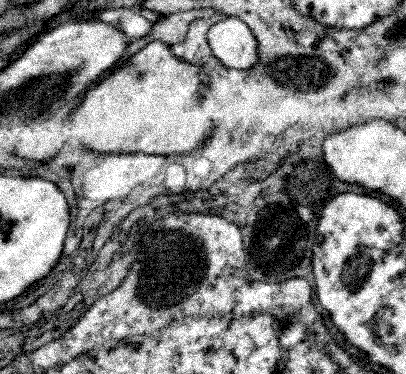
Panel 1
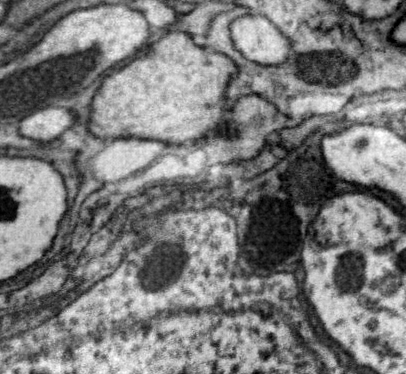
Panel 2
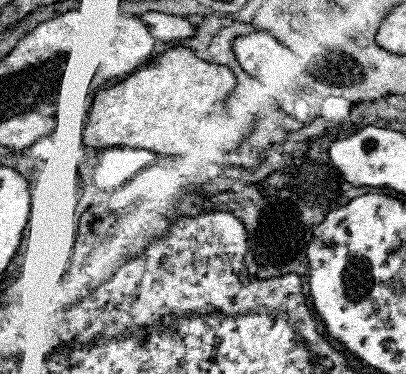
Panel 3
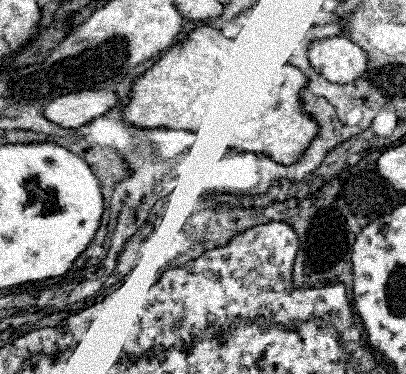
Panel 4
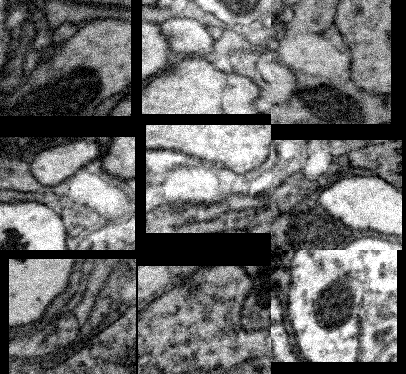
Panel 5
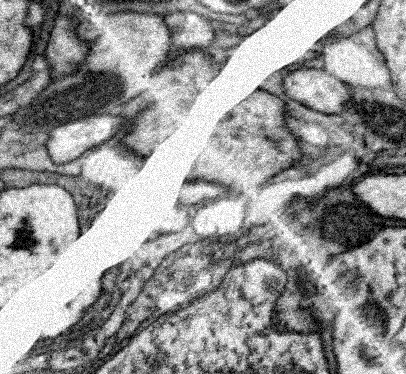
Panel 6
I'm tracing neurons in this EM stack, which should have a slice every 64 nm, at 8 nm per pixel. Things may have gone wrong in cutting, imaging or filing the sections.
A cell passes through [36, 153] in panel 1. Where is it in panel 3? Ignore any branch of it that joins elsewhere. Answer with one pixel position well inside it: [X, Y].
[20, 133]

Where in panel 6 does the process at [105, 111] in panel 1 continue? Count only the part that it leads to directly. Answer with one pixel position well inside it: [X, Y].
[234, 132]

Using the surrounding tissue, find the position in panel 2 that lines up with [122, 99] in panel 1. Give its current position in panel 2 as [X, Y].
[135, 83]

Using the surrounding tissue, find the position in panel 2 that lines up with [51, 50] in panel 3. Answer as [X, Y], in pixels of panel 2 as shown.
[83, 42]

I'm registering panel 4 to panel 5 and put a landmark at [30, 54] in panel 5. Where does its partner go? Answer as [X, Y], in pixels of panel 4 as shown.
[67, 25]

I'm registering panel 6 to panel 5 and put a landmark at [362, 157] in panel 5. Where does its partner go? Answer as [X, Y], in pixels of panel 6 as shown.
[395, 151]

